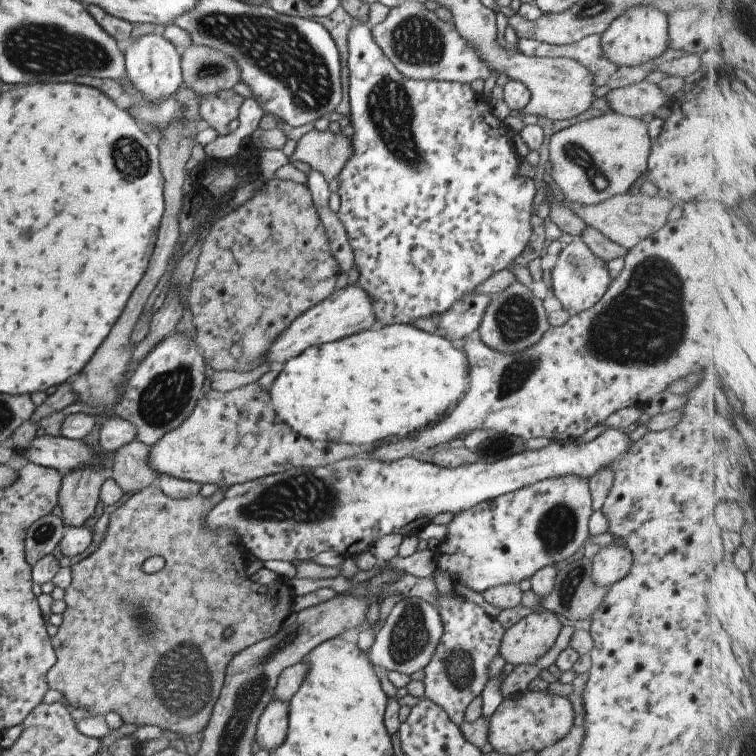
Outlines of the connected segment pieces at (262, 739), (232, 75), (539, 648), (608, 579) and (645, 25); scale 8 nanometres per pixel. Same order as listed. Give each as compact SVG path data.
M278 699L264 709L257 722L255 740L260 748L271 753L284 744L289 725L289 705Z
M192 44L181 51L183 82L198 94L216 94L240 82L237 66L224 53Z
M533 612L505 630L499 655L514 666L534 664L554 646L562 626L552 612Z
M622 544L600 549L592 561L591 579L596 586L609 587L622 580L633 563L631 552Z
M638 6L622 13L601 35L604 56L619 67L635 67L662 56L669 47L669 19L653 6Z

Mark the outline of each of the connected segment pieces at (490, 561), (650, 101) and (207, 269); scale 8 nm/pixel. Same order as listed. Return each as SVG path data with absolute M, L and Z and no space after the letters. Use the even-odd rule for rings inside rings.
M560 475L536 481L532 486L481 502L452 516L445 537L435 550L436 568L448 574L454 587L458 583L476 592L483 593L498 585L518 585L540 569L574 556L591 536L588 523L593 511L588 477Z
M645 80L612 89L605 97L610 111L627 117L642 118L644 114L656 112L662 105L669 104L657 84Z
M277 176L264 184L246 204L214 220L194 269L189 292L190 318L197 328L194 341L215 371L244 372L262 364L272 341L297 316L328 298L340 274L309 187Z

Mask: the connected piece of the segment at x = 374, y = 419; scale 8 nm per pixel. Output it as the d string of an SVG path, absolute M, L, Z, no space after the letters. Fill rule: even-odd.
M401 324L385 325L382 328L377 328L377 330L359 332L331 343L307 348L302 354L285 362L284 366L280 367L280 370L280 375L274 380L272 390L269 391L273 402L272 407L276 409L279 418L304 438L313 441L344 442L349 445L372 445L378 441L388 440L390 436L395 439L421 431L444 414L449 415L456 408L456 405L463 400L471 381L471 370L469 369L467 354L455 348L450 339L438 332L430 334L418 329L418 327Z

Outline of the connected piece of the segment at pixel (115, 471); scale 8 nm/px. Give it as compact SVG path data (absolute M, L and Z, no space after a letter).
M134 440L114 452L110 478L126 493L148 487L160 476L147 465L150 446Z

